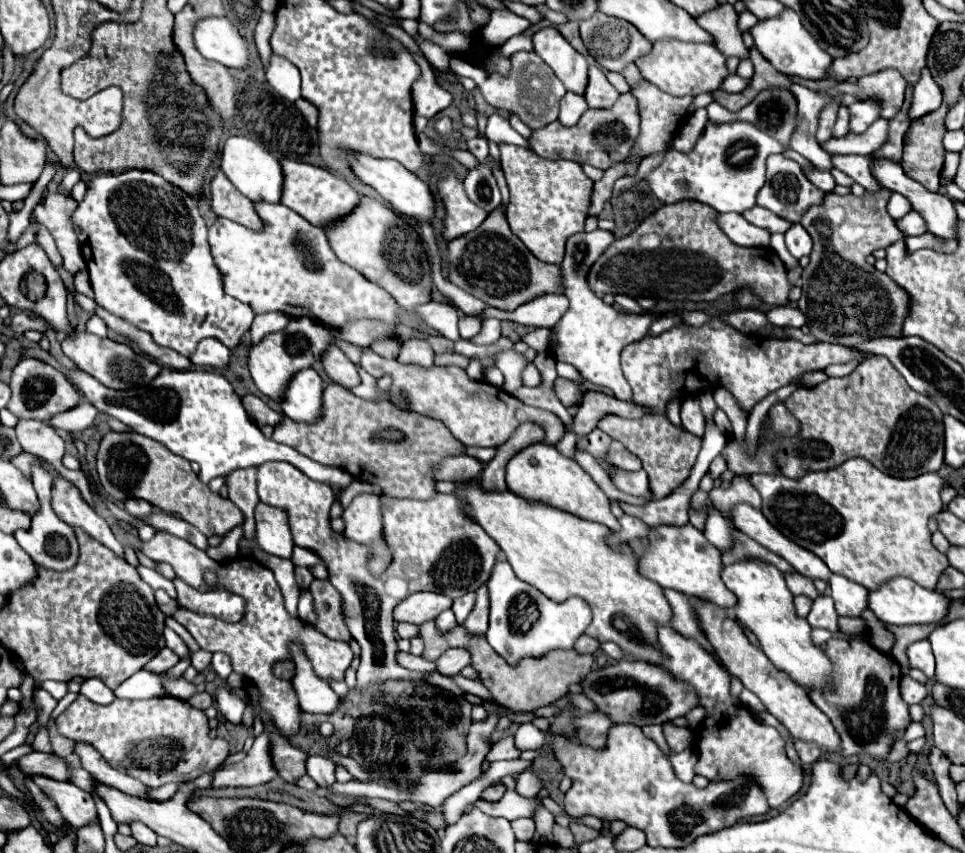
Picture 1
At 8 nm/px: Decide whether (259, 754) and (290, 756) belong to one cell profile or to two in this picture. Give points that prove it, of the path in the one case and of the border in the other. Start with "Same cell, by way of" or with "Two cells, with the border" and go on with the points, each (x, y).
Two cells, with the border (267, 730), (269, 733), (269, 740), (272, 751), (272, 763), (273, 766), (276, 768), (278, 775)

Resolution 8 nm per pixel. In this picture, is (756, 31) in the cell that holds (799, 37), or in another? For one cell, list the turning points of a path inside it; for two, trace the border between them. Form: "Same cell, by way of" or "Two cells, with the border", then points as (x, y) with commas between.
Same cell, by way of (778, 37)

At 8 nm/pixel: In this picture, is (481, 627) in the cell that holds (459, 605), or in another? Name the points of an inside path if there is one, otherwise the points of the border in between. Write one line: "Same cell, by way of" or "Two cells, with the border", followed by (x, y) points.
Two cells, with the border (463, 625), (465, 623), (465, 620), (469, 617), (469, 614), (473, 611), (473, 608), (475, 607), (476, 592)

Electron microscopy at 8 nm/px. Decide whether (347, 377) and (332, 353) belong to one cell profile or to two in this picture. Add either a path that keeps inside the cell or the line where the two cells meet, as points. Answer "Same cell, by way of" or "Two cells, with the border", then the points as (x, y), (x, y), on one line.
Same cell, by way of (336, 367)

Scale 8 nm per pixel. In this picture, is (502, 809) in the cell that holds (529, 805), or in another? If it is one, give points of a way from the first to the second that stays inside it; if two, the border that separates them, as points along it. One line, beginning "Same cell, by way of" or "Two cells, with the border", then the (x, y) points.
Same cell, by way of (516, 807)

